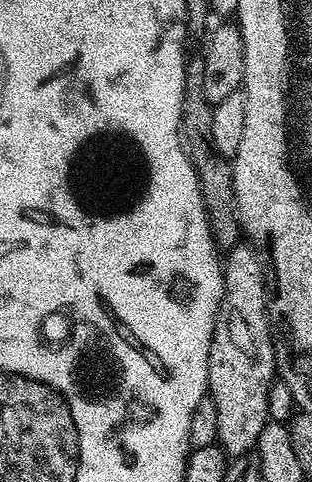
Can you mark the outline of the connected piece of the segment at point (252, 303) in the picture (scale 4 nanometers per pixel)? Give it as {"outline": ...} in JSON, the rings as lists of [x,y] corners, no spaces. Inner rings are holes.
{"outline":[[[240,244],[226,251],[225,257],[222,259],[223,264],[223,299],[219,305],[217,312],[217,320],[213,328],[213,340],[209,348],[209,376],[207,377],[207,393],[213,400],[213,404],[217,404],[217,444],[229,456],[236,454],[250,454],[259,445],[259,437],[261,436],[261,428],[265,428],[268,419],[267,409],[269,408],[269,392],[272,382],[277,378],[277,345],[271,339],[271,322],[267,319],[267,286],[269,290],[269,278],[263,275],[263,262],[259,259],[259,254],[255,250],[256,247],[251,244]]]}

